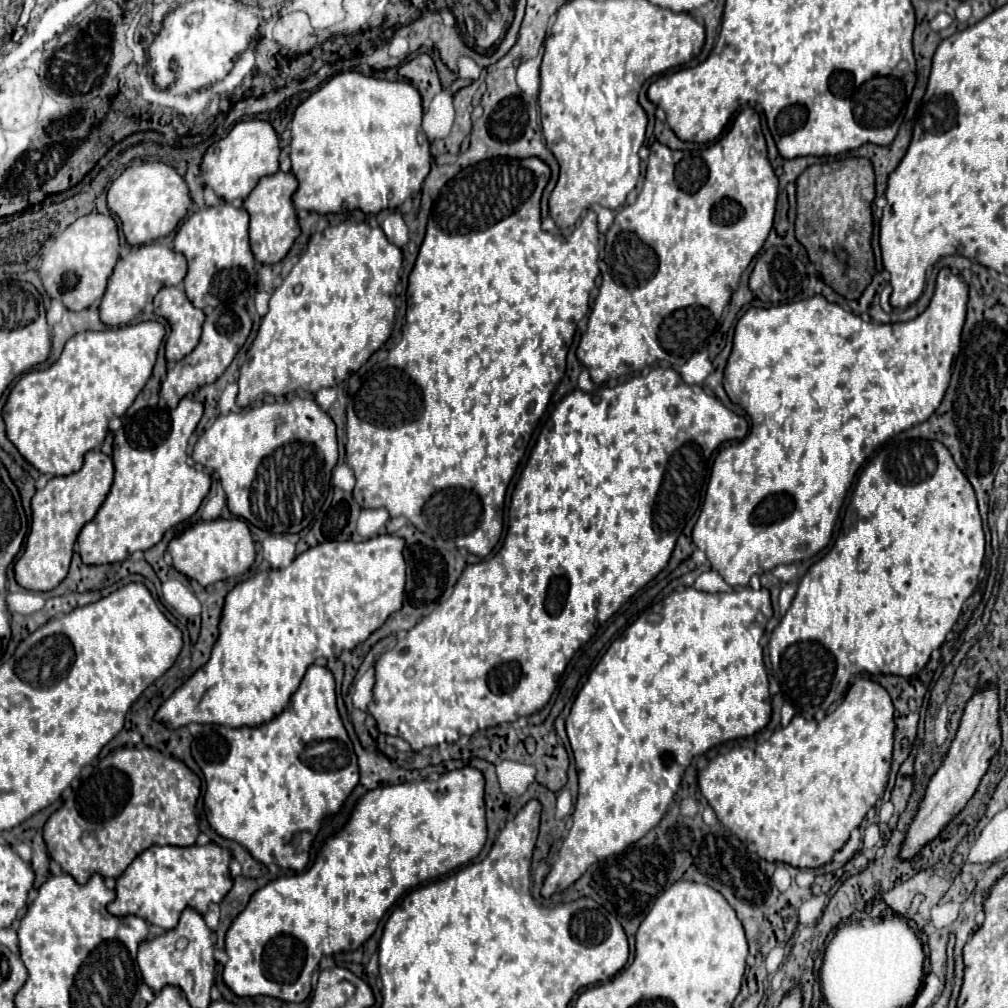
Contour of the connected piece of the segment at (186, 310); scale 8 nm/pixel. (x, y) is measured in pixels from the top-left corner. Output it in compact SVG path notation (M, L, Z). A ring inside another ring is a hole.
M176 286L162 288L154 298L154 308L154 312L164 316L172 328L166 340L166 358L168 362L178 362L196 348L206 314L192 306L184 290Z

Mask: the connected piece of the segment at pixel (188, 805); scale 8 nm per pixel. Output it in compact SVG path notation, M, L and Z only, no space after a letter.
M118 748L98 762L92 776L56 810L44 826L44 842L50 856L70 874L76 882L84 884L92 874L120 878L130 862L154 844L194 846L200 834L196 820L196 800L200 796L200 778L180 760L164 758L158 750L150 748Z

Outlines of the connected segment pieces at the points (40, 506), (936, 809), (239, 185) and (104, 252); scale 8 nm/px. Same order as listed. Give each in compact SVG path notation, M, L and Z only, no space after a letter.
M90 450L84 456L84 466L70 476L50 478L42 490L32 498L32 528L24 554L14 564L16 582L34 592L54 590L68 574L74 554L74 544L80 530L96 516L104 504L114 480L114 462L100 450Z
M986 684L968 700L968 704L964 708L956 738L952 740L942 766L930 778L926 794L920 802L920 808L908 826L906 838L900 848L900 860L908 860L908 862L914 860L924 850L926 844L930 844L934 838L938 838L938 834L960 814L960 810L974 796L974 792L980 784L980 778L986 774L992 758L1000 750L1002 734L1000 734L998 720L1000 720L998 686Z
M248 119L238 122L226 138L212 144L202 160L200 176L208 188L212 188L220 198L232 202L236 198L246 198L260 178L276 174L280 168L280 140L270 122Z
M86 214L70 224L50 246L42 252L42 266L38 270L42 284L50 298L60 300L68 310L80 312L96 304L108 286L108 278L120 258L118 224L110 214Z

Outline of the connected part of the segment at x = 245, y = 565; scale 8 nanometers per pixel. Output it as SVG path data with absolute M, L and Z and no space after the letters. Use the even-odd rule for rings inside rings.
M232 518L232 520L212 520L212 522L200 522L180 536L172 538L168 544L168 552L172 556L174 568L182 572L184 576L196 580L200 586L208 588L220 580L244 574L250 570L256 558L254 540L244 520Z

